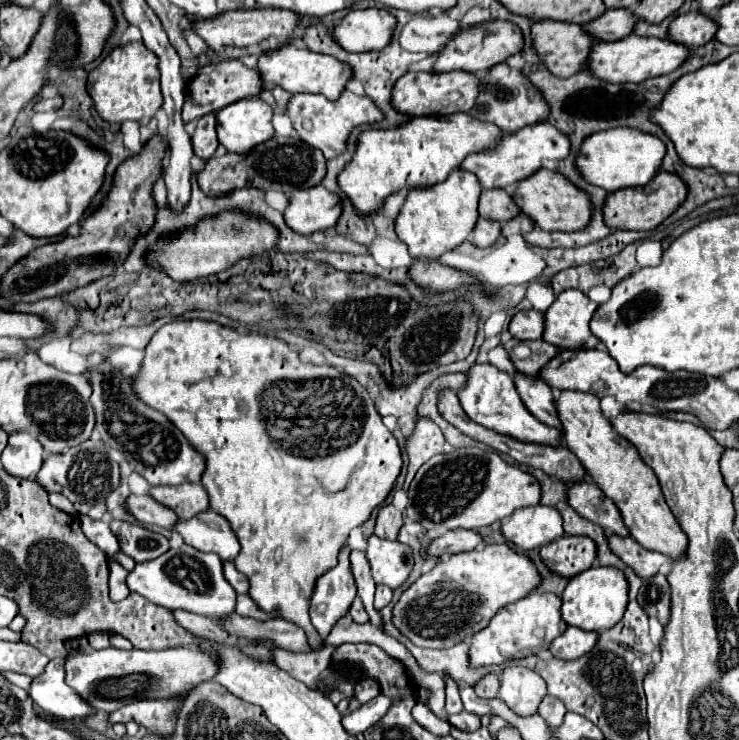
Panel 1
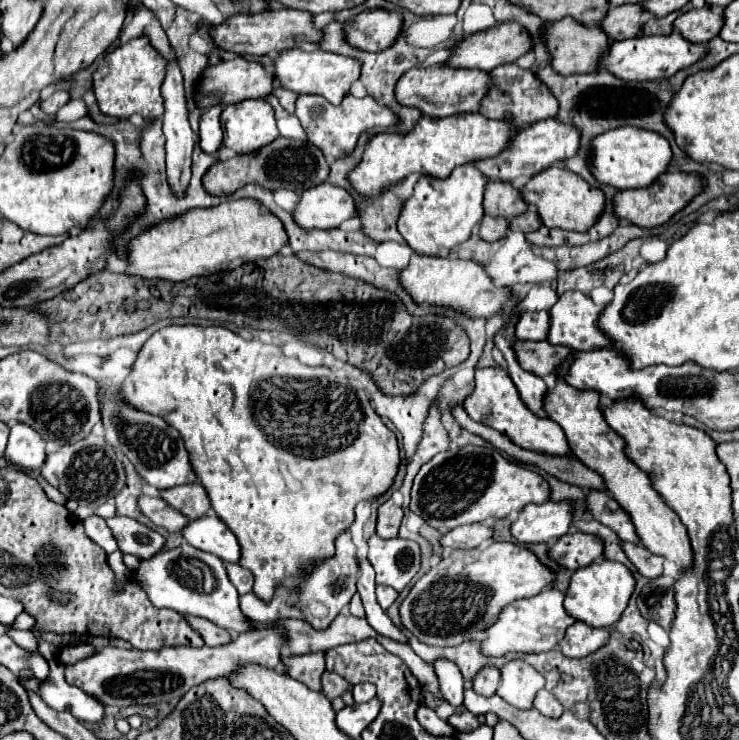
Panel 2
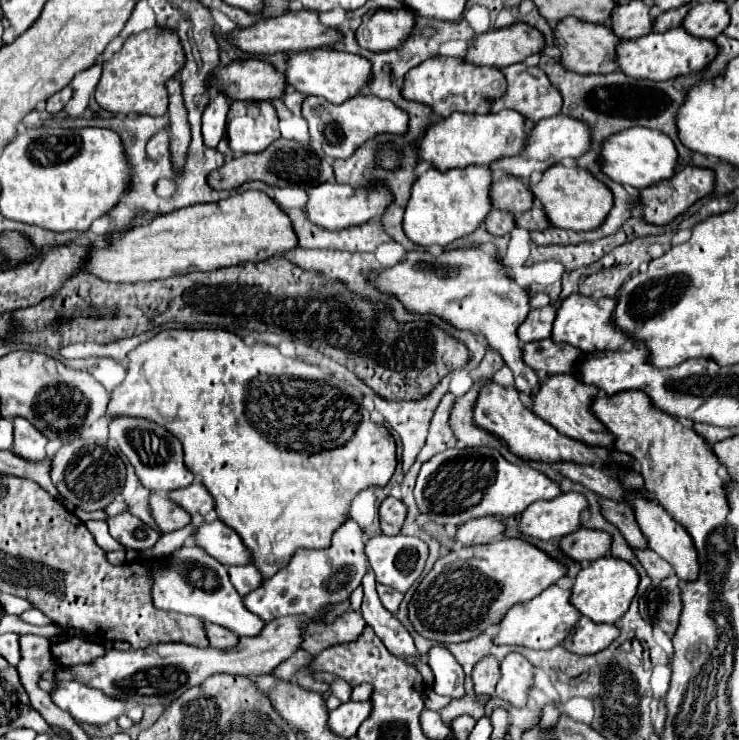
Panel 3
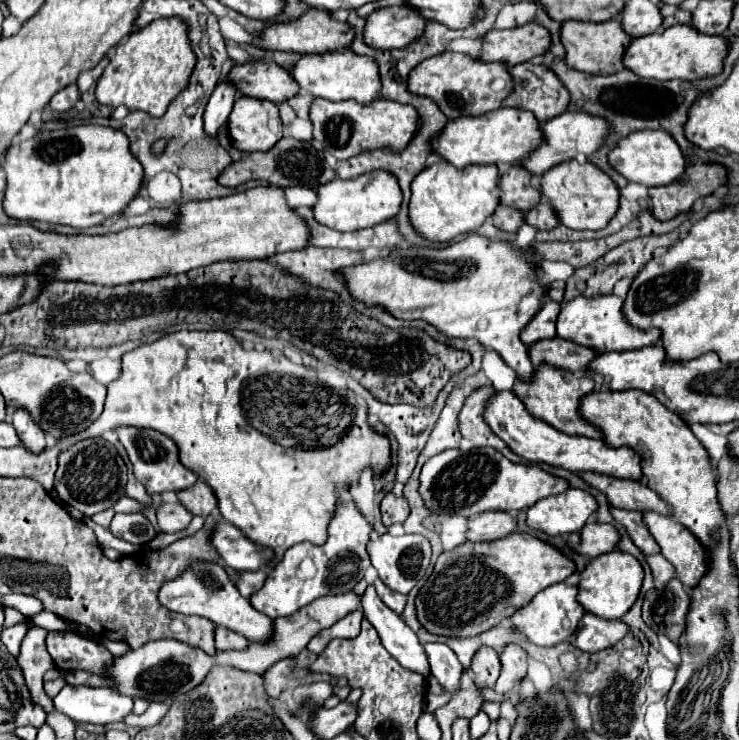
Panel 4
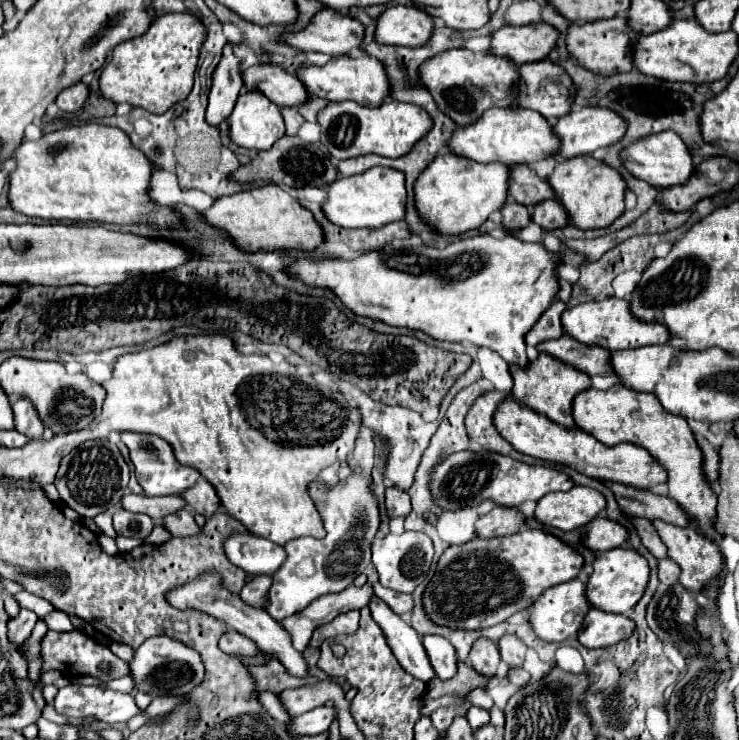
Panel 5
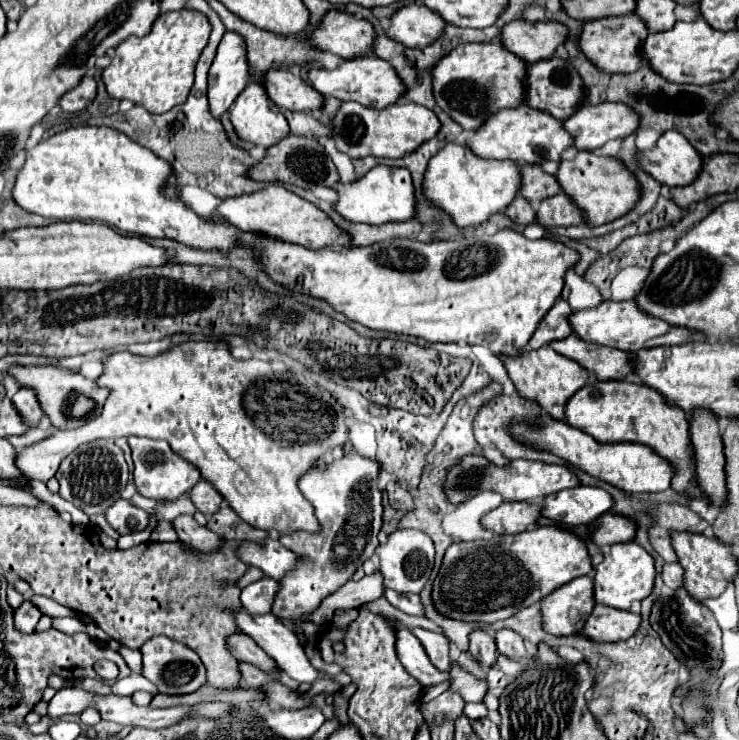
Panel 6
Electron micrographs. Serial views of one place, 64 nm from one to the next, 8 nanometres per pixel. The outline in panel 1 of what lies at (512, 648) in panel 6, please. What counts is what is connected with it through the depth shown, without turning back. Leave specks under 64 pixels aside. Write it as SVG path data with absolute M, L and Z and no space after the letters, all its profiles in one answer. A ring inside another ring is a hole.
M512 666L502 672L500 678L500 698L518 716L534 716L540 702L548 694L542 676L534 670Z

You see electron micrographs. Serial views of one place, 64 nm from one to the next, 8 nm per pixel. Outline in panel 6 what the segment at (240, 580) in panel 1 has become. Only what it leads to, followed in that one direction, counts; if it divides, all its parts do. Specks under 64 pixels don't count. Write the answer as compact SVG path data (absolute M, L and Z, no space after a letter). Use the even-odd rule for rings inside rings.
M260 578L252 584L248 584L242 590L242 606L250 612L250 614L266 614L272 610L272 600L278 592L278 580L272 578Z

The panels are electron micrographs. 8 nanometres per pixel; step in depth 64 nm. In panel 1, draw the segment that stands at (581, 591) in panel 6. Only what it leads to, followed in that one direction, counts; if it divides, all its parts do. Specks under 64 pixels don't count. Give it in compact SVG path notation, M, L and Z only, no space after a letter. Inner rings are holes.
M530 592L526 598L506 604L496 612L490 624L476 632L470 642L468 660L470 666L494 666L506 660L520 660L538 652L548 650L550 642L566 630L564 620L560 618L560 598L546 592Z

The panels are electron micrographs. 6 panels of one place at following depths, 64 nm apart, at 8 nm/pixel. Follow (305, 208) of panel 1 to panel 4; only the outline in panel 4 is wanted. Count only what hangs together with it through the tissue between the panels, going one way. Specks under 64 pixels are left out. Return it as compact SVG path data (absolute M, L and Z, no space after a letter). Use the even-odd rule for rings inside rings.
M376 170L352 180L334 178L332 182L322 184L318 188L318 200L312 206L312 210L318 224L324 224L338 232L346 232L346 230L368 228L384 220L392 220L400 210L400 202L402 202L402 194L398 180L388 172Z

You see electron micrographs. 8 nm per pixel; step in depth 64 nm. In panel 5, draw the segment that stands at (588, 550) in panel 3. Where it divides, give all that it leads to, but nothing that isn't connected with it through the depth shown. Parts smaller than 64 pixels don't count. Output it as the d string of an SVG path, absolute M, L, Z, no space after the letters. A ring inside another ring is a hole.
M594 518L586 526L586 536L582 546L592 552L604 552L622 546L626 540L628 540L628 532L624 526L608 518Z

